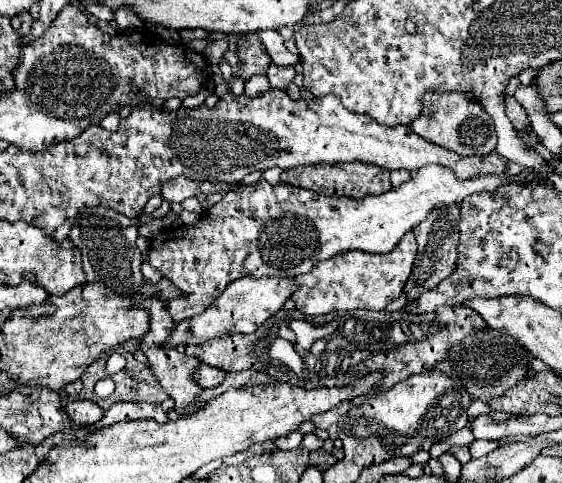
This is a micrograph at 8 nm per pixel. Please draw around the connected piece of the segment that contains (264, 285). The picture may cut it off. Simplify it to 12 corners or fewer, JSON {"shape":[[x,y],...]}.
{"shape":[[236,279],[164,347],[254,333],[292,295],[292,279]]}

